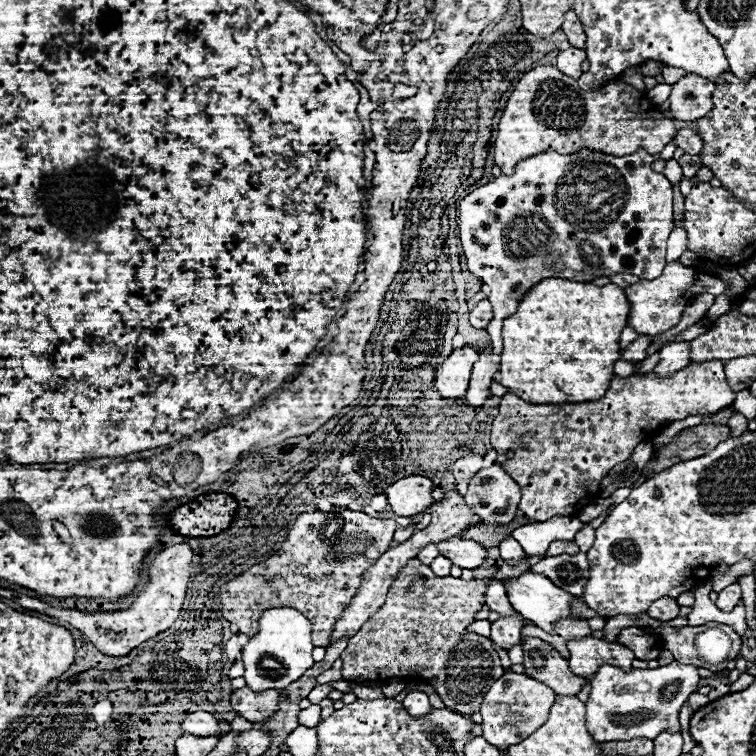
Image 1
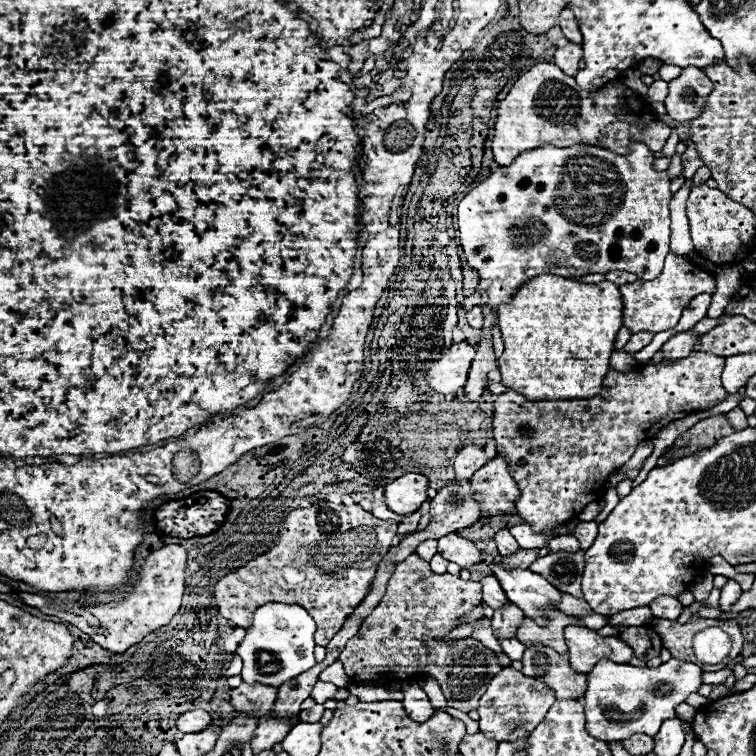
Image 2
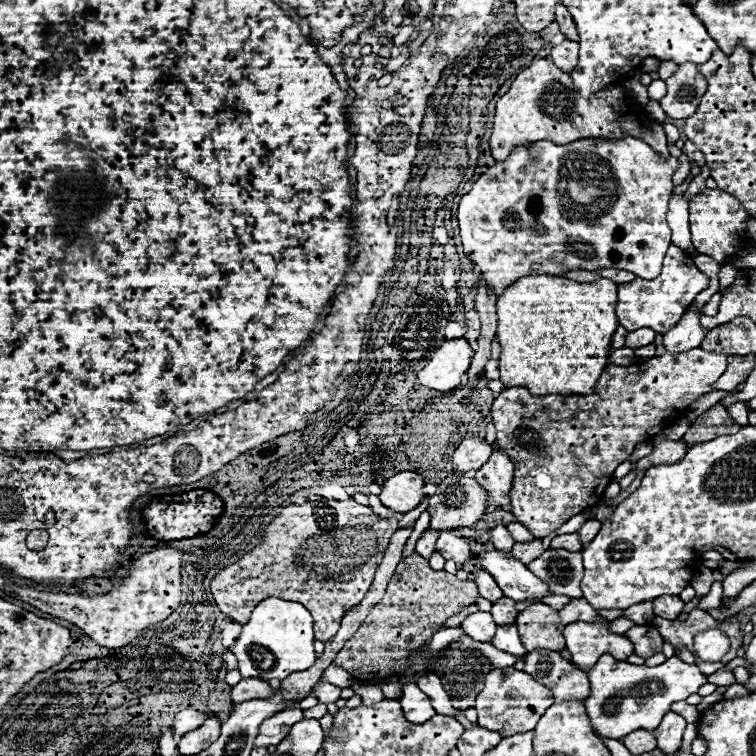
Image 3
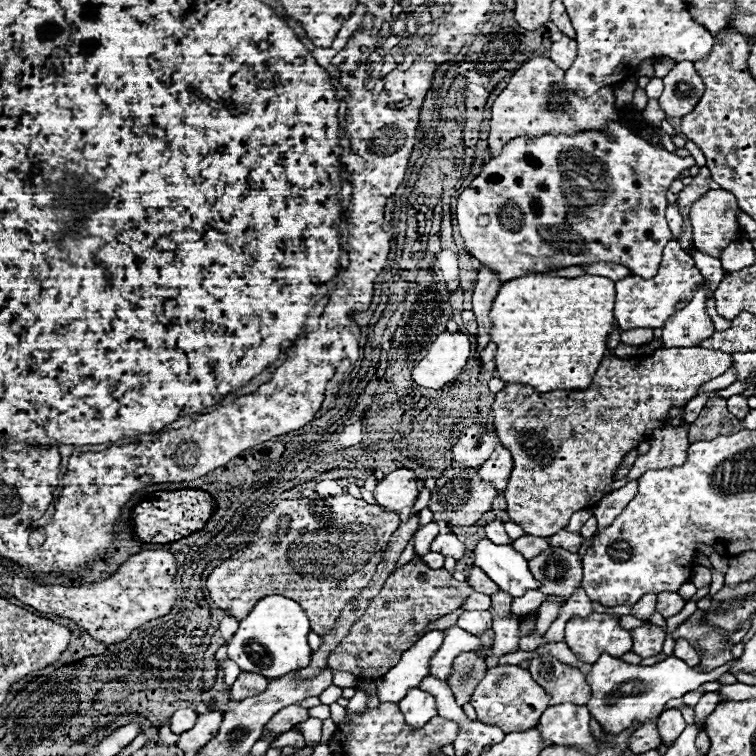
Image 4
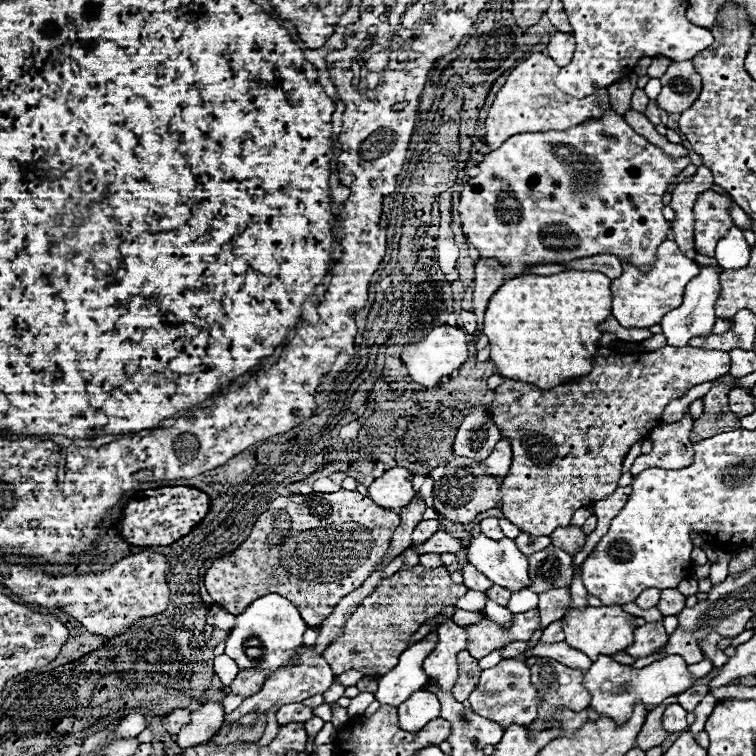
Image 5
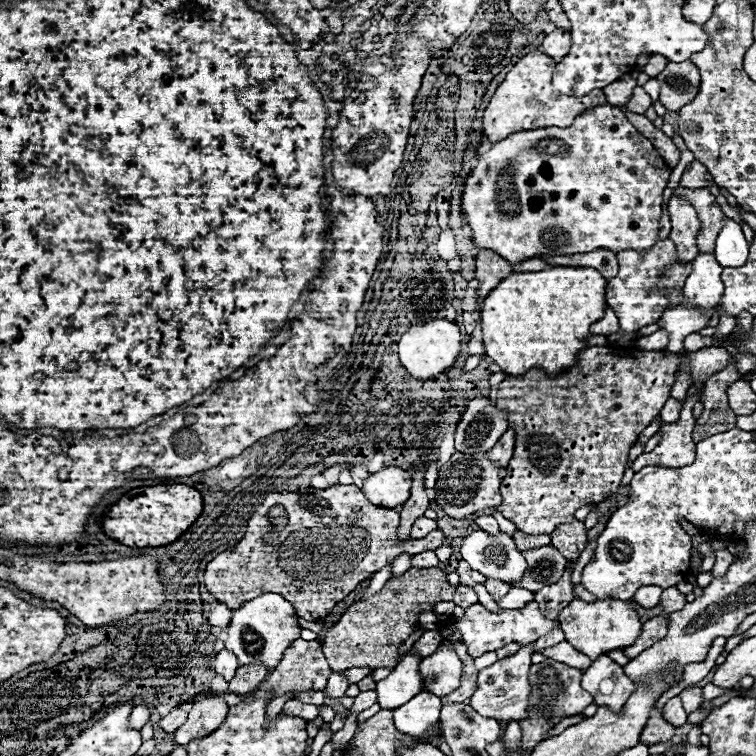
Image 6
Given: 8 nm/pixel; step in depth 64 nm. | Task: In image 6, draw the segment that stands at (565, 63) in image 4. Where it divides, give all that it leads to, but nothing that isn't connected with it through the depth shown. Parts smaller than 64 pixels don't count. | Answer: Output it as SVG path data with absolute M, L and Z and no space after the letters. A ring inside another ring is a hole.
M556 28L552 34L548 34L540 46L540 50L548 56L552 56L556 62L562 62L568 52L570 52L570 32L564 32L560 28Z

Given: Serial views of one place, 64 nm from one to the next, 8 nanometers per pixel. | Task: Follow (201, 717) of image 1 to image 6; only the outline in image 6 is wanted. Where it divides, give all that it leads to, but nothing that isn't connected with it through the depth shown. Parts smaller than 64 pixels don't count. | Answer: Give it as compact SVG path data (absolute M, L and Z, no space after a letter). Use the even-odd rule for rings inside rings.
M180 708L172 710L168 716L164 716L164 718L160 720L162 730L164 730L164 732L168 732L168 734L174 734L174 732L176 732L176 728L180 728L180 724L184 724L186 714L188 714L188 712L186 712L186 710L180 710Z

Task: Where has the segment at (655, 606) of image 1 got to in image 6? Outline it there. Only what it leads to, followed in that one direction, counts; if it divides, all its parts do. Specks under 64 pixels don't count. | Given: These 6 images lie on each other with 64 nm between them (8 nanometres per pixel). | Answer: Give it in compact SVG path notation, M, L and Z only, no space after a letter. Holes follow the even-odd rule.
M668 588L662 592L662 600L660 600L660 606L666 614L670 612L678 612L680 608L684 608L686 604L686 596L680 594L676 588Z

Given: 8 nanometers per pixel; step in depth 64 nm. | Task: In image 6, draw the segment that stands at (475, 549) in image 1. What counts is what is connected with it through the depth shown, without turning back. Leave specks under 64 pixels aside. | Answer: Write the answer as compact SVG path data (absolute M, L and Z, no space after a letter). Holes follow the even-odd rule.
M332 486L328 490L316 490L308 488L306 492L274 492L264 498L260 506L256 506L256 512L252 516L252 526L258 524L258 538L254 532L246 532L244 540L240 540L232 550L218 554L204 572L204 586L208 592L222 604L226 604L230 610L238 610L240 604L252 600L254 596L260 596L264 592L276 592L284 596L298 612L300 618L318 622L326 618L332 608L346 598L362 580L370 578L374 572L390 564L396 556L402 552L406 554L420 554L428 550L438 550L442 544L452 546L452 540L448 540L442 530L432 530L426 538L420 540L406 540L400 544L396 540L396 528L400 524L400 514L392 508L374 506L366 500L360 488L356 486ZM316 552L334 552L334 570L328 566L328 556L316 554Z

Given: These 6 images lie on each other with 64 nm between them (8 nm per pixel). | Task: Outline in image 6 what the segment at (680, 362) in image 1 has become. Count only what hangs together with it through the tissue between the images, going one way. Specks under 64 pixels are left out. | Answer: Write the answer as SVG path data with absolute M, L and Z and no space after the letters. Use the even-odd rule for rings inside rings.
M698 254L692 260L692 266L694 266L694 272L686 280L682 304L672 308L672 310L666 310L664 316L662 316L660 326L668 332L668 338L670 338L668 350L670 352L680 352L684 348L684 338L688 334L694 334L694 332L700 332L702 328L708 328L710 318L712 318L712 308L720 302L722 292L724 292L724 286L722 286L722 280L720 280L722 266L716 262L716 258L712 254Z

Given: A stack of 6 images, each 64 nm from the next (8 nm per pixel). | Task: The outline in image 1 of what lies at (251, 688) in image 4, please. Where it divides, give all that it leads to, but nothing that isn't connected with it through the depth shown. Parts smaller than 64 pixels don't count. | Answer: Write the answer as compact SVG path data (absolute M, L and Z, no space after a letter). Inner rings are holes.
M240 688L232 694L232 706L238 716L252 724L262 724L278 712L280 692L252 692L250 688Z

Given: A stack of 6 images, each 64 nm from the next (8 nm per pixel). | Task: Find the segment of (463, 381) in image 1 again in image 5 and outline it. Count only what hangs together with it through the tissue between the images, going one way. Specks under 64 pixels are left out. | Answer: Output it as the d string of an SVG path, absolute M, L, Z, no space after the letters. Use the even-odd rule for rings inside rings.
M434 328L432 332L426 334L426 338L406 344L402 360L408 366L408 372L414 382L426 388L434 388L442 382L442 378L450 378L468 360L466 332L460 328Z

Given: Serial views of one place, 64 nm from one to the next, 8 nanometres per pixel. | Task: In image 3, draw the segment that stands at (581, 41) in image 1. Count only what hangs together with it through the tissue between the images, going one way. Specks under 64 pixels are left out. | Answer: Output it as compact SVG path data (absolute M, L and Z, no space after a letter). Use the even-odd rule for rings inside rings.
M558 4L558 6L556 6L556 22L558 22L558 26L560 26L562 34L564 34L568 40L574 40L574 42L578 42L578 40L580 40L580 38L578 38L576 24L574 24L574 20L572 20L570 12L568 12L562 4Z

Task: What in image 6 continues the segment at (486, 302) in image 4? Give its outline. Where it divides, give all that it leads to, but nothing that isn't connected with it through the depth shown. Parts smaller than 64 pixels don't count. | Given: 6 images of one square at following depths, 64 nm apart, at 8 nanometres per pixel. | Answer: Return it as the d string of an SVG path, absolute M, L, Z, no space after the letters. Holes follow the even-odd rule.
M480 250L476 256L476 280L478 280L478 306L482 306L482 300L488 296L488 292L492 288L496 288L496 284L500 284L500 280L504 280L504 276L508 276L512 272L510 264L496 256L496 252L488 252L488 250Z

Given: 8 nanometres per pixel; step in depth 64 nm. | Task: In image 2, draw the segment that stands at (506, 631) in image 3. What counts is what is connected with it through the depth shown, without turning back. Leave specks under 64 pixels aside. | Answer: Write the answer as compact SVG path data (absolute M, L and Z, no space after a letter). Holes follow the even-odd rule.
M510 638L510 640L500 640L500 646L502 650L508 654L508 658L514 662L514 660L522 660L522 654L524 654L524 644L516 638Z

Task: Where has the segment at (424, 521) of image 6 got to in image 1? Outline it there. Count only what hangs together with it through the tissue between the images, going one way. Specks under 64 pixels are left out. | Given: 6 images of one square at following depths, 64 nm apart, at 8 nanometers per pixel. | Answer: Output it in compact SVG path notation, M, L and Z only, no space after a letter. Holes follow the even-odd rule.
M428 544L428 546L424 546L424 548L420 550L418 560L420 560L424 566L430 566L430 564L432 564L432 560L434 560L438 554L440 554L440 552L438 552L436 544Z

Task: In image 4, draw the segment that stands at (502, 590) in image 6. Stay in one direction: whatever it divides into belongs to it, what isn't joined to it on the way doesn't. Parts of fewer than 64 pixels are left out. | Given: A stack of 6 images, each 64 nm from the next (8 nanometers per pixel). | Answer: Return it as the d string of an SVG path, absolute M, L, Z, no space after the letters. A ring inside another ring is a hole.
M498 592L496 596L492 596L492 608L494 608L494 612L498 614L498 616L508 616L508 614L512 614L512 610L510 610L510 604L512 604L512 596L508 596L506 592Z

